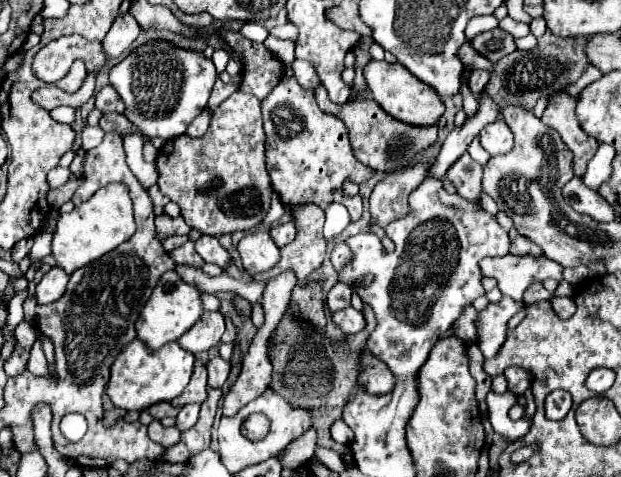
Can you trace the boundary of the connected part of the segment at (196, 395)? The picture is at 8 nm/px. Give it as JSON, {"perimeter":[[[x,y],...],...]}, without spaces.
{"perimeter":[[[196,360],[190,384],[186,386],[186,390],[178,398],[174,398],[172,404],[184,406],[190,402],[204,402],[204,400],[206,400],[206,366],[202,360]]]}

